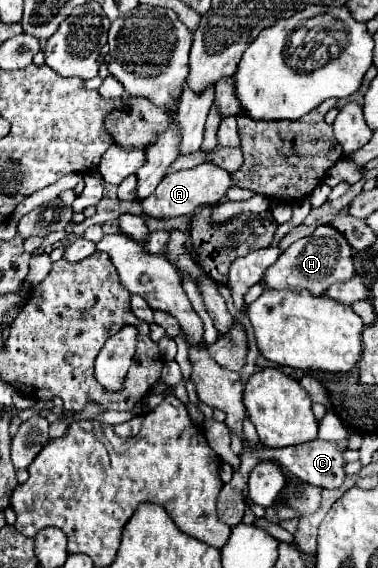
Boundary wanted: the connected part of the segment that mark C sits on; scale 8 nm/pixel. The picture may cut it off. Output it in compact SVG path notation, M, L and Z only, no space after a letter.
M315 439L309 443L303 443L301 447L281 447L281 449L265 449L261 447L261 453L265 455L265 459L273 459L277 463L281 463L281 467L289 473L293 473L295 477L299 477L301 481L321 487L321 489L339 489L343 485L345 479L345 459L343 459L343 451L347 451L349 441L323 441L323 439Z

